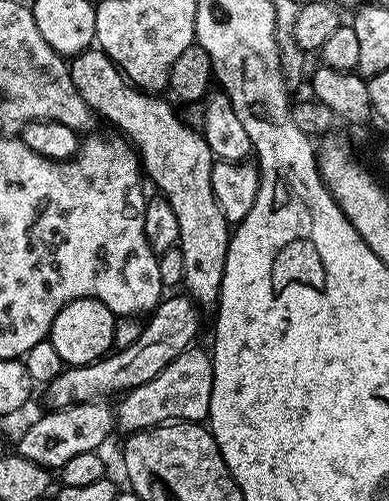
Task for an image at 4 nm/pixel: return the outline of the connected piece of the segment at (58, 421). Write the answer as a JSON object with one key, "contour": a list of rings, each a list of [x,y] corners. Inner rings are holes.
{"contour":[[[106,400],[90,401],[73,407],[56,409],[44,412],[44,417],[39,417],[19,437],[17,451],[32,463],[41,463],[41,467],[57,471],[69,459],[76,455],[85,455],[102,450],[107,436],[113,430],[115,409]]]}

